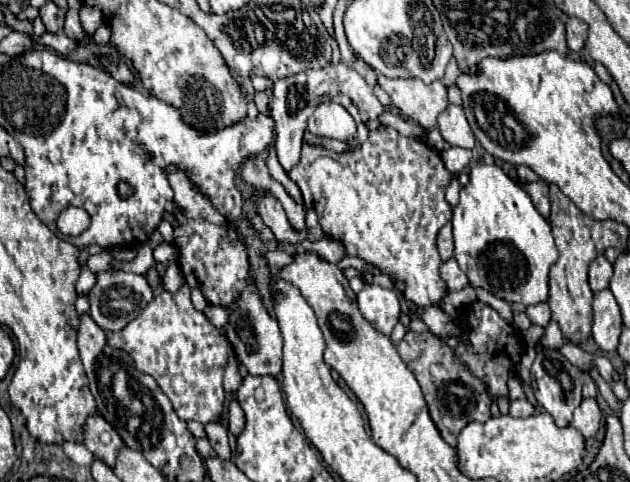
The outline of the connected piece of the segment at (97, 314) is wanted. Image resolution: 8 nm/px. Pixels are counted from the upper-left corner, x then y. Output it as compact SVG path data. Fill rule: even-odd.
M107 269L103 273L97 273L97 283L89 291L89 303L91 303L89 315L105 333L121 331L127 323L131 323L147 307L151 297L153 297L153 291L143 275Z

